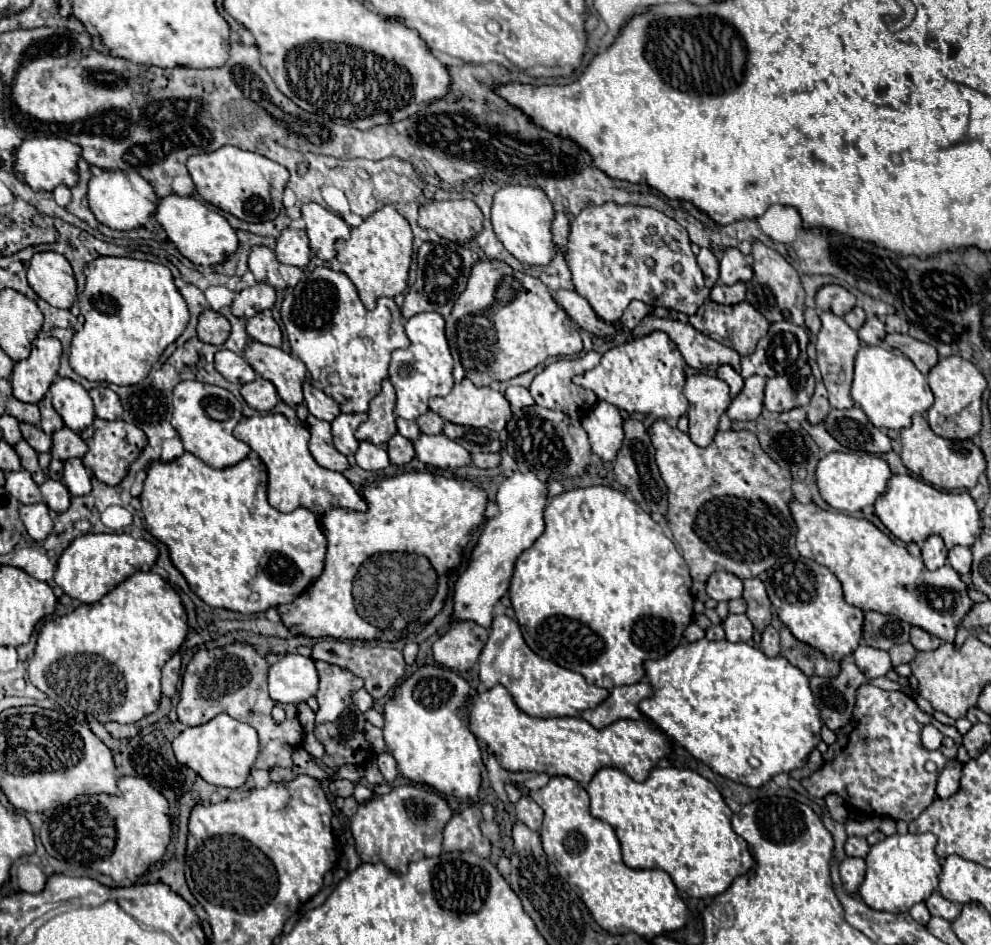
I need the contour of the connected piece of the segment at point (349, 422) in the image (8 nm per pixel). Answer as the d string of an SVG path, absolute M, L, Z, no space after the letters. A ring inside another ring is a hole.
M340 414L332 422L332 436L334 446L344 456L350 456L358 450L358 440L354 438L356 428L368 418L368 414Z

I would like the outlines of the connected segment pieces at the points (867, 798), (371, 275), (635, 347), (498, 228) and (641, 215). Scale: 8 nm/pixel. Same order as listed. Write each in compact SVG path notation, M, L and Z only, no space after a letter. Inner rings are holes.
M862 684L856 694L856 706L854 706L850 722L836 730L836 742L830 744L828 750L822 754L822 758L824 758L822 768L812 772L808 778L802 778L800 782L810 792L810 796L816 796L816 798L824 798L826 794L836 792L838 796L844 798L848 808L858 814L872 816L872 812L876 812L882 816L890 816L894 820L910 822L922 810L926 810L932 804L932 800L936 798L934 790L936 790L938 774L946 766L948 758L952 760L956 756L960 744L962 744L962 736L956 728L940 724L936 718L932 718L930 714L920 710L920 706L904 692L886 692L878 686ZM926 724L934 724L944 736L950 736L954 740L954 746L950 750L942 748L942 750L928 752L920 742L920 732Z
M386 204L368 216L362 226L352 230L348 240L338 240L336 252L336 258L342 262L342 272L352 280L362 304L368 310L374 310L380 296L392 298L406 290L408 270L412 262L412 230L392 204Z
M658 330L610 348L596 368L574 376L574 384L592 390L598 400L610 402L618 410L626 410L628 414L652 414L662 420L678 420L688 412L690 406L682 394L684 380L684 358L678 346Z
M506 186L494 196L492 226L504 248L522 264L546 266L554 260L556 244L552 240L554 208L542 188L532 186Z
M614 202L584 208L570 224L566 262L572 272L576 292L582 294L590 302L594 312L606 322L620 320L620 316L624 314L624 310L632 300L642 300L644 304L648 304L648 298L652 300L654 306L662 306L692 316L710 296L710 290L704 284L702 270L696 264L696 256L690 250L686 230L676 220L668 218L666 214L654 208L642 208L630 204L620 206Z

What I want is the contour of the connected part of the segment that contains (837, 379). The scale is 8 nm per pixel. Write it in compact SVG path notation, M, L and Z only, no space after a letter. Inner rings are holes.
M822 312L820 320L822 320L822 328L816 340L816 350L818 350L816 362L820 366L822 380L830 396L830 406L832 408L852 408L854 400L850 398L850 386L852 386L852 374L854 374L854 358L862 344L858 340L858 334L842 318L830 312Z

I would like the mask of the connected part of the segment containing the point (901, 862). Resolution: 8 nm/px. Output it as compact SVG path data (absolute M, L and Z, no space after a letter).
M894 834L874 844L866 856L866 878L860 886L860 896L872 910L880 912L908 912L914 904L924 902L938 886L940 862L934 852L934 834Z

